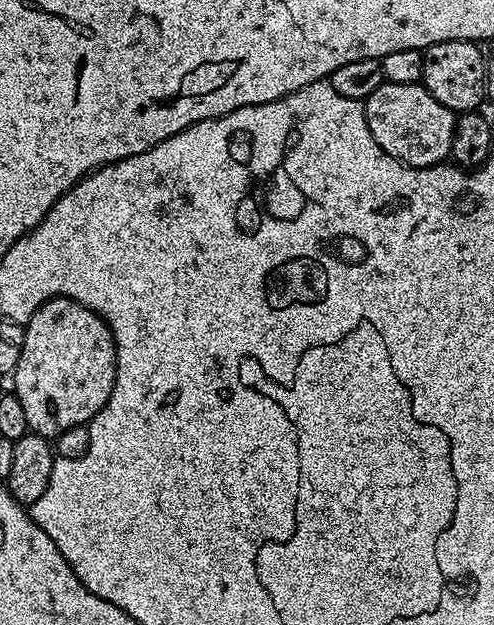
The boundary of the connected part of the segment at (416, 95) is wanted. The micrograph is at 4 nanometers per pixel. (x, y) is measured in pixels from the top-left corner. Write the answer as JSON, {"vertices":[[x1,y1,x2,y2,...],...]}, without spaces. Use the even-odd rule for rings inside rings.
{"vertices":[[383,82,363,102,367,129,371,129,371,137,375,137,383,153,408,167,436,167,450,158,458,116,447,109,447,105,439,105,421,83,395,85]]}

